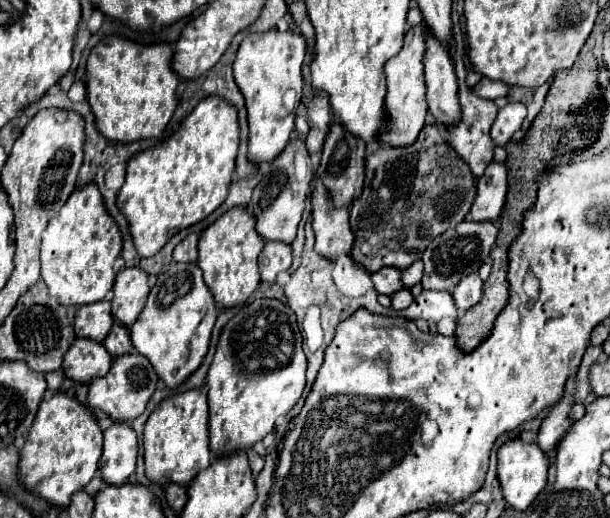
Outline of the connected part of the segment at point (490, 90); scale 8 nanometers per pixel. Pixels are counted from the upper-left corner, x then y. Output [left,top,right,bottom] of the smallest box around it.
[471,78,509,100]

